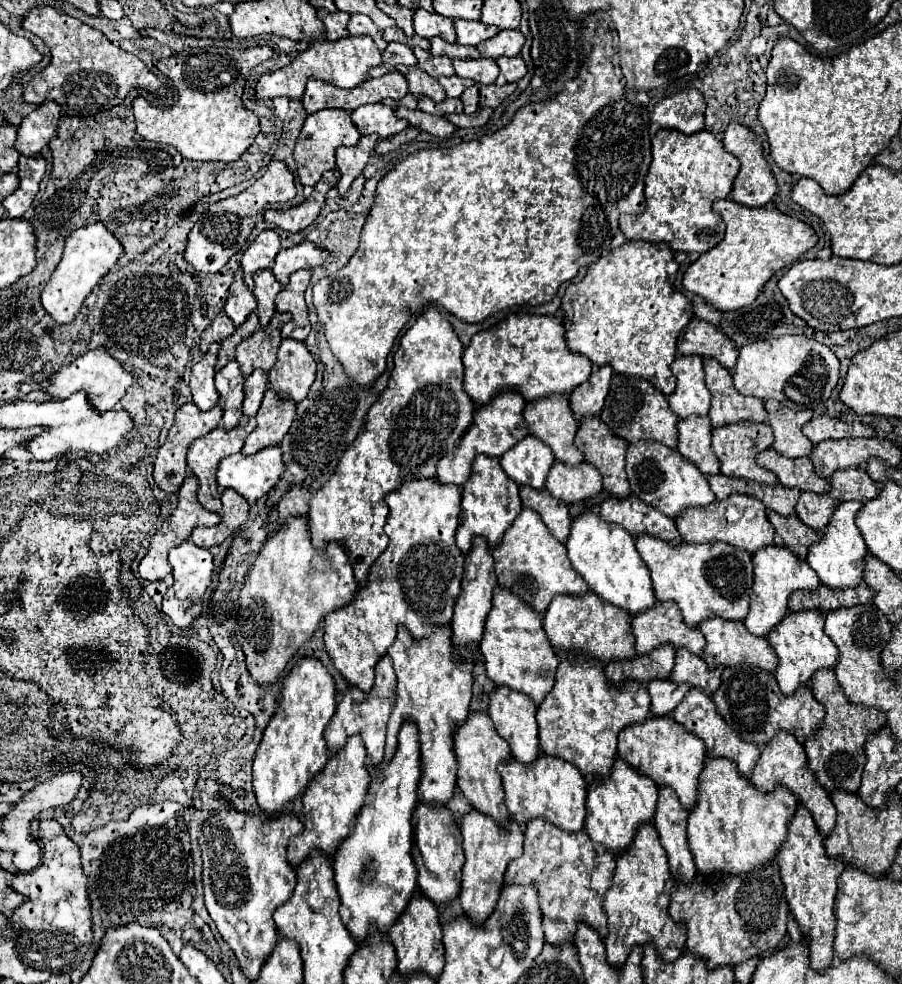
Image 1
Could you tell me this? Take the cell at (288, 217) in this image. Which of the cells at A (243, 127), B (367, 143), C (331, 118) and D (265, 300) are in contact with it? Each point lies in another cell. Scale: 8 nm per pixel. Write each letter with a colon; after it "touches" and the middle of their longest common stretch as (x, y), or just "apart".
A: apart
B: touches (340, 175)
C: touches (321, 176)
D: apart

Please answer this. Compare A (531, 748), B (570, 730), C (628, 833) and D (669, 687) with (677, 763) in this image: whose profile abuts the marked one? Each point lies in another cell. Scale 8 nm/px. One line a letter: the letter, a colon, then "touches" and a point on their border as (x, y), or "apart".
A: apart
B: touches (623, 729)
C: touches (638, 771)
D: touches (660, 717)

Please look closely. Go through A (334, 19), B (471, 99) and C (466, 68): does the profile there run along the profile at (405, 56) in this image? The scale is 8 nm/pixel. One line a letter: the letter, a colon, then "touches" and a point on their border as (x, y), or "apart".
A: apart
B: apart
C: apart

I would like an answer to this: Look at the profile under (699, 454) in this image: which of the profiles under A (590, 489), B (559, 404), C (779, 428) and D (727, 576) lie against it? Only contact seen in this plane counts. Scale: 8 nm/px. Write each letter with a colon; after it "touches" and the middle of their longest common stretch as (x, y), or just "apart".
A: apart
B: apart
C: apart
D: apart

